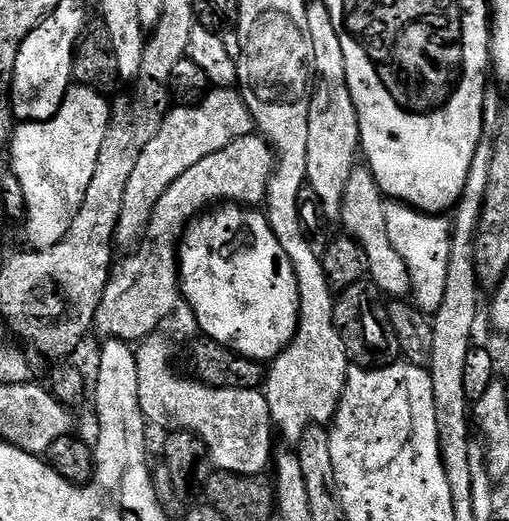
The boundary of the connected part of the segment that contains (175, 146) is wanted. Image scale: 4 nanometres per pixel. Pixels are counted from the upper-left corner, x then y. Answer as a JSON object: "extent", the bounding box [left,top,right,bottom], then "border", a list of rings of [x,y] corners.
{"extent":[116,89,254,249],"border":[[[213,89],[196,105],[174,106],[165,116],[163,125],[159,125],[159,133],[155,133],[155,137],[147,141],[147,149],[139,153],[139,161],[127,181],[127,193],[123,193],[123,211],[117,222],[116,246],[129,249],[141,242],[159,197],[163,197],[169,186],[179,177],[183,177],[183,173],[187,173],[191,165],[203,161],[203,157],[211,157],[211,153],[219,153],[219,149],[227,149],[231,141],[239,141],[239,137],[247,137],[254,134],[254,131],[253,114],[247,109],[240,90],[237,89]]]}

